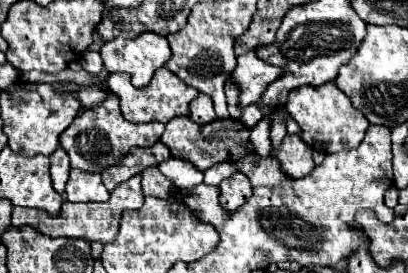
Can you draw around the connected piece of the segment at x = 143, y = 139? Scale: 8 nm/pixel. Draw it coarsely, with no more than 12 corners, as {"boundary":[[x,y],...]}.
{"boundary":[[74,91],[82,113],[62,133],[70,165],[100,173],[164,125],[130,123],[118,95]]}

